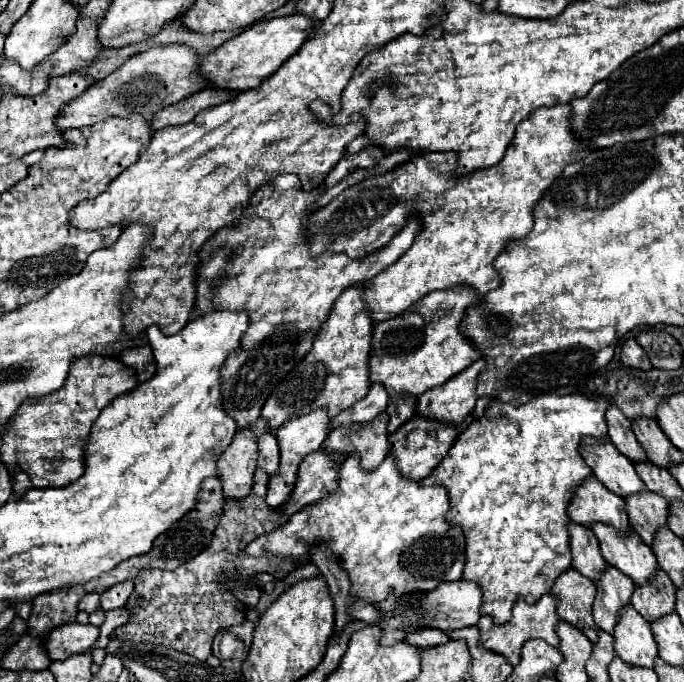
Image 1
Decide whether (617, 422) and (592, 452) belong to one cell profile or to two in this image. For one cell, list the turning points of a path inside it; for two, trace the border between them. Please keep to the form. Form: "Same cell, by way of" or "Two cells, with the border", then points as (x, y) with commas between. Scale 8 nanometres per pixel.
Two cells, with the border (608, 438), (617, 447), (617, 450), (619, 452), (622, 452), (627, 458), (629, 458), (629, 460), (631, 460), (631, 462), (634, 463)

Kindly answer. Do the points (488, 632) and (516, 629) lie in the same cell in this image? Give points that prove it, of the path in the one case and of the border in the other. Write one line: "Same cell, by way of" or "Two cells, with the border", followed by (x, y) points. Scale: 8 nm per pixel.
Same cell, by way of (502, 630)

